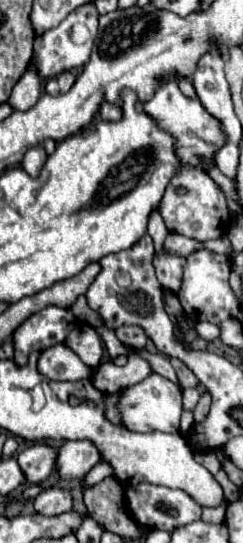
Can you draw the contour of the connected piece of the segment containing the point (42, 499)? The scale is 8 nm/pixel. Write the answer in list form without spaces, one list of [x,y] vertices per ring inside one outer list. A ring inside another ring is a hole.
[[[61,487],[43,489],[35,497],[35,511],[41,515],[61,515],[71,509],[71,493]]]

